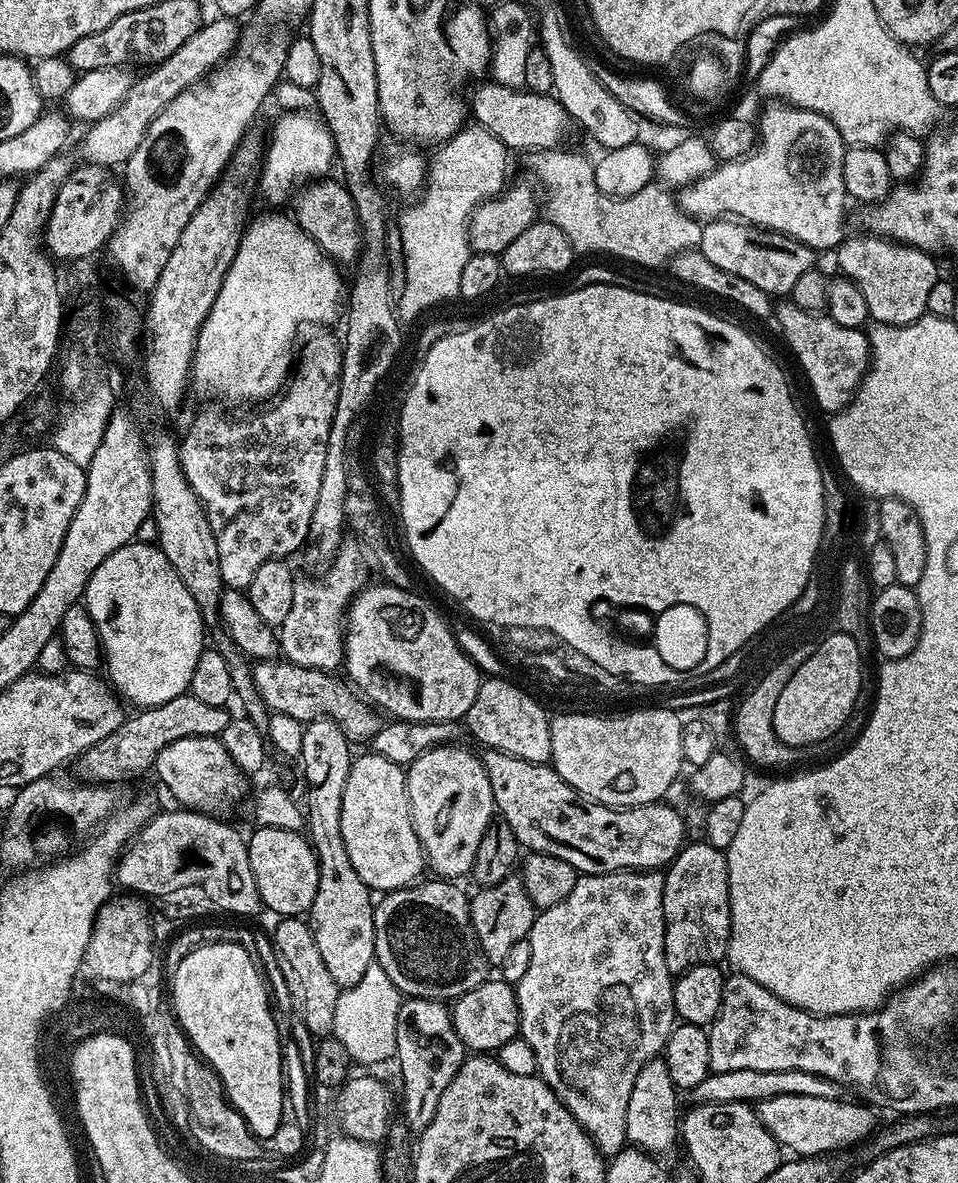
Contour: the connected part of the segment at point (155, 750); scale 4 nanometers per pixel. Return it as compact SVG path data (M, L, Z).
M191 694L178 698L170 698L170 702L162 702L162 706L142 708L133 711L109 737L95 742L88 750L74 761L75 779L90 784L115 785L118 780L128 780L140 776L156 763L160 751L170 742L178 742L178 738L220 737L226 726L234 719L225 706L210 706L206 702L198 702Z

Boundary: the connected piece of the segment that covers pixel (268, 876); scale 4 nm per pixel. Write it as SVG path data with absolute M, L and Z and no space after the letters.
M256 828L253 833L246 843L261 905L277 912L275 915L280 918L303 917L311 909L318 890L318 862L311 844L301 833L281 828Z

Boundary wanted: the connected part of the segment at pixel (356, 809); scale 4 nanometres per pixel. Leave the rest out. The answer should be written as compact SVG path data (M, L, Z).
M367 755L353 759L350 778L346 778L346 790L342 794L342 842L346 842L346 854L350 854L354 870L358 870L358 878L362 878L373 893L383 894L417 883L425 875L426 861L424 848L412 825L405 769L381 756Z

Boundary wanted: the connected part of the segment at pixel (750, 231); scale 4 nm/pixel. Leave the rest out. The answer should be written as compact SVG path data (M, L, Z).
M713 218L707 221L698 251L710 258L718 270L738 274L738 278L746 278L746 282L754 282L758 290L767 292L772 298L787 297L794 290L794 282L798 282L798 277L809 272L818 259L817 253L802 242L735 218Z

